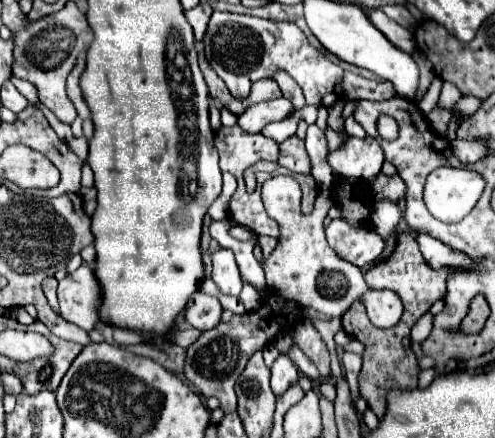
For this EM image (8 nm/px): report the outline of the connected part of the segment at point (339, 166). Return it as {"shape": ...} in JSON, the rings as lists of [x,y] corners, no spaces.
{"shape":[[[349,137],[343,145],[329,153],[329,165],[339,177],[369,179],[379,175],[383,165],[383,151],[373,137]]]}

